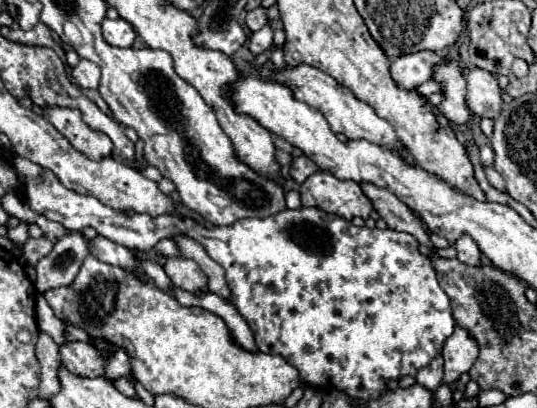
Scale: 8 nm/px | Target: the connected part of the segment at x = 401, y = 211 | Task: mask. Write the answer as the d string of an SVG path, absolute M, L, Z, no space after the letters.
M359 182L363 194L371 200L373 208L379 212L379 216L387 222L389 228L399 232L413 234L421 244L431 244L427 232L423 230L419 218L389 190L373 186L369 182Z

